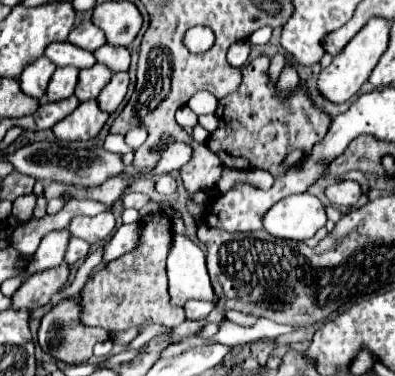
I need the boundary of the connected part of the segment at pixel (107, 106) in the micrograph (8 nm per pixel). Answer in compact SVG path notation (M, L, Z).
M117 72L113 74L113 78L109 80L109 84L101 90L101 94L97 96L99 108L107 114L113 114L117 110L117 106L121 104L121 100L125 98L129 86L129 74L127 72Z

